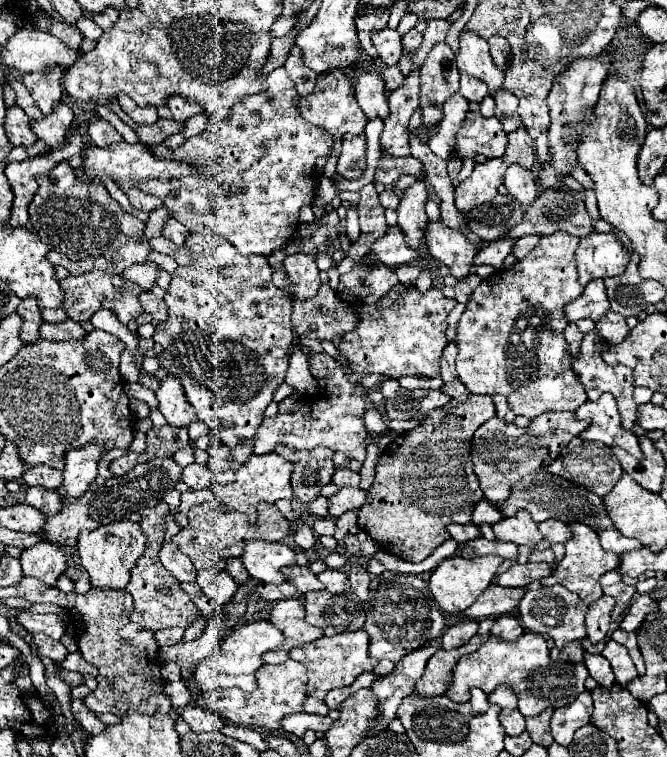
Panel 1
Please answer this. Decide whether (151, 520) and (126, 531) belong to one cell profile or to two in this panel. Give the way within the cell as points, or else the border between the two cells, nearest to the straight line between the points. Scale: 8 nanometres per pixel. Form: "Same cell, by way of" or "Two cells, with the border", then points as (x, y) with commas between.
Two cells, with the border (125, 589), (130, 581), (132, 568), (144, 555), (144, 550), (146, 549), (147, 538), (144, 532), (142, 532), (139, 522)

